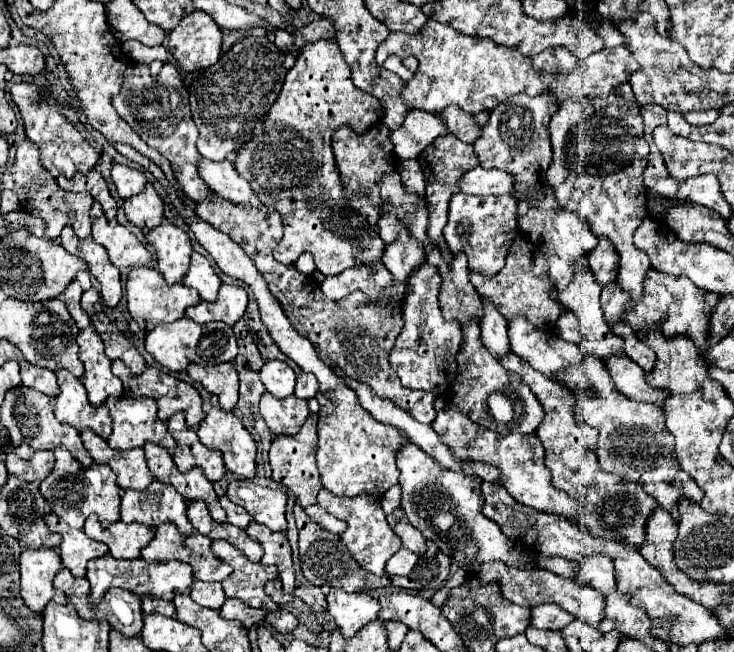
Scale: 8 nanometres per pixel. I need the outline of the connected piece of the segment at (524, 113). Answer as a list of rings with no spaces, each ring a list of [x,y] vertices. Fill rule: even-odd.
[[[542,92],[538,96],[518,94],[512,100],[502,102],[492,110],[488,124],[482,128],[482,136],[474,142],[474,150],[478,152],[480,166],[512,172],[516,176],[512,196],[518,196],[520,190],[530,188],[532,206],[540,206],[540,208],[558,206],[554,204],[554,196],[550,196],[550,188],[546,188],[546,178],[544,178],[552,156],[548,122],[556,110],[558,110],[558,102],[550,92]]]

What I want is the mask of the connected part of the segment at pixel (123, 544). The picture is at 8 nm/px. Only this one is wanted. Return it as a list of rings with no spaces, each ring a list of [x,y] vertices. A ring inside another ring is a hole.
[[[90,514],[84,524],[84,532],[98,540],[104,542],[110,548],[110,554],[116,558],[132,560],[140,558],[140,550],[154,538],[154,532],[146,524],[136,524],[136,522],[112,522],[108,526],[102,526],[98,516]]]

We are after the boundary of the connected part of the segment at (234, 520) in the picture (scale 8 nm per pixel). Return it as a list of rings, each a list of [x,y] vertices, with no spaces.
[[[220,496],[218,500],[220,500],[220,506],[224,508],[224,512],[226,512],[230,524],[236,524],[238,528],[246,528],[246,524],[252,522],[250,514],[248,514],[242,506],[236,506],[228,496]]]

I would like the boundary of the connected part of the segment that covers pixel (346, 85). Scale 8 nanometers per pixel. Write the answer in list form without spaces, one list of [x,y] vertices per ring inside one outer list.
[[[320,40],[314,44],[306,44],[302,48],[296,66],[286,74],[282,92],[272,104],[264,128],[260,136],[254,136],[244,148],[240,148],[236,158],[236,170],[242,178],[246,178],[262,200],[262,204],[272,206],[280,212],[284,222],[284,238],[274,248],[274,258],[282,264],[294,264],[300,254],[310,252],[314,256],[316,268],[324,276],[338,276],[340,272],[354,266],[370,266],[382,260],[386,244],[374,228],[370,228],[368,220],[350,208],[350,200],[346,196],[348,188],[342,182],[342,176],[336,166],[332,166],[332,134],[340,126],[348,126],[358,134],[376,128],[384,118],[384,106],[368,92],[362,92],[352,82],[352,70],[344,60],[336,40]]]

